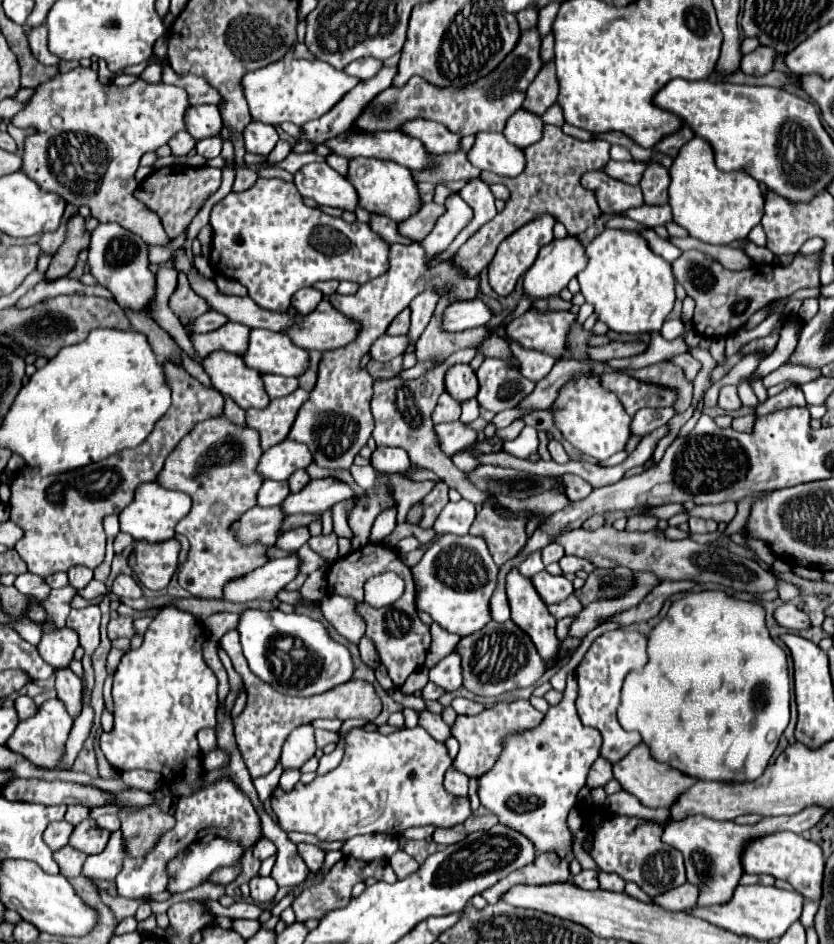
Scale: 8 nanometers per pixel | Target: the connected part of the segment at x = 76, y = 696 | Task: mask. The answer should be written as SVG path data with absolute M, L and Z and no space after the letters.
M64 668L64 672L56 672L56 694L64 702L68 714L72 718L80 716L80 712L82 712L82 684L80 684L80 678L70 668Z

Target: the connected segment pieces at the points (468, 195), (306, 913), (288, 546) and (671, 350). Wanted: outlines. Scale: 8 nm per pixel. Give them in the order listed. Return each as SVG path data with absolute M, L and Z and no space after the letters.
M480 178L470 180L462 190L460 196L466 200L466 204L470 204L474 218L470 223L456 236L452 244L442 252L433 262L431 266L435 266L441 261L452 258L459 248L486 222L490 222L496 216L496 208L494 208L494 194L490 192L490 186L484 184Z
M344 856L342 860L338 860L330 872L324 876L322 882L306 888L294 902L292 902L292 908L296 912L296 920L298 922L306 922L306 920L312 920L312 918L324 918L330 910L338 910L338 908L344 908L348 902L350 902L350 892L354 888L354 884L358 882L364 882L366 878L376 878L376 880L384 880L384 882L396 882L396 874L394 870L390 868L388 860L372 860L372 862L364 862L364 860L358 860L354 856Z
M300 526L300 528L294 528L294 530L286 530L278 542L276 542L276 548L280 550L298 550L302 544L306 544L310 540L310 534L308 534L308 528L306 526Z
M660 332L652 334L652 342L648 346L646 352L642 354L636 354L636 356L630 356L630 358L620 358L620 360L608 360L606 364L612 368L612 370L626 370L626 368L644 368L644 366L650 366L650 364L656 364L656 362L666 362L666 360L672 360L674 356L678 354L684 354L688 352L688 346L684 344L684 340L676 338L672 342L664 340L660 336Z

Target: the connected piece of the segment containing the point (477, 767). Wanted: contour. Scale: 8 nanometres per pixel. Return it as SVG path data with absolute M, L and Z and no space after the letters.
M528 700L498 702L492 708L486 708L484 712L480 712L480 716L458 716L458 720L452 728L454 738L460 742L460 752L454 760L454 768L458 772L464 772L466 776L476 776L476 778L482 776L496 764L506 736L520 734L524 730L532 730L542 720L544 720L544 714L538 712Z

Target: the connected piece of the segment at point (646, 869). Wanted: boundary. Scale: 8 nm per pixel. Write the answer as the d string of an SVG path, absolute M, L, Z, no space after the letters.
M606 814L602 824L594 830L590 856L600 870L618 874L626 882L636 882L648 896L664 894L686 882L686 870L682 854L660 840L662 828L656 822L646 822L640 818L612 816Z

